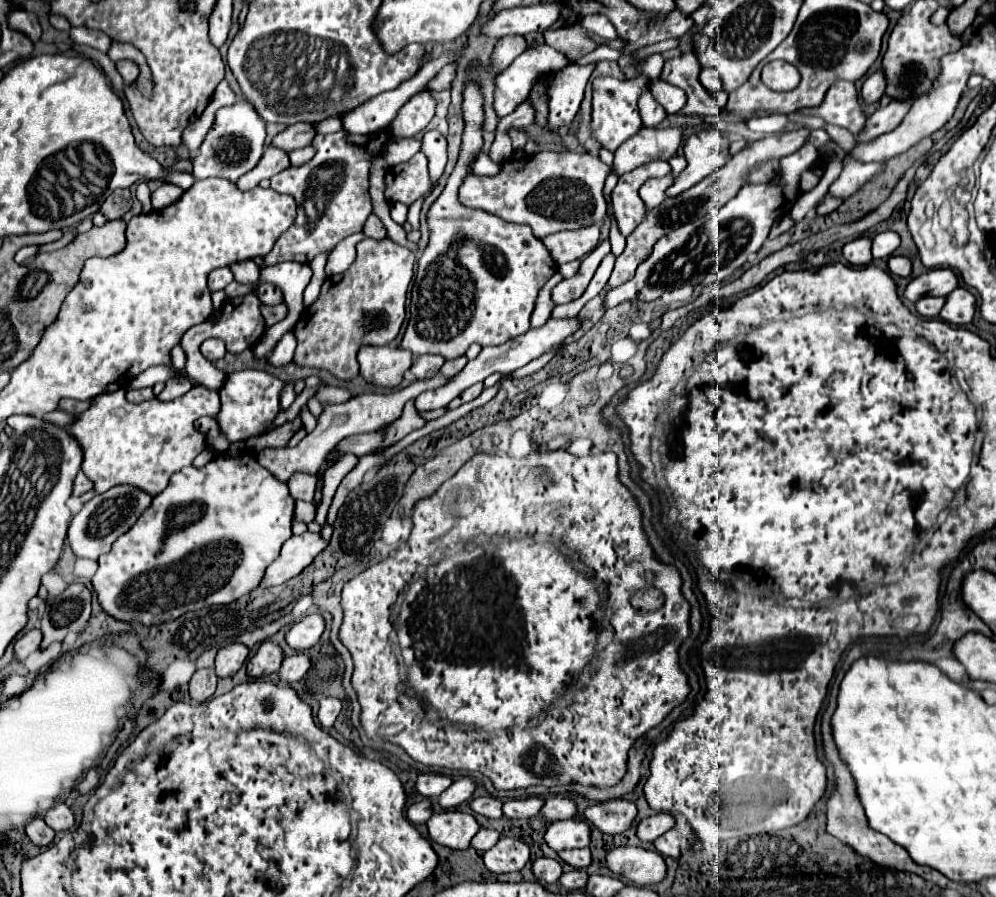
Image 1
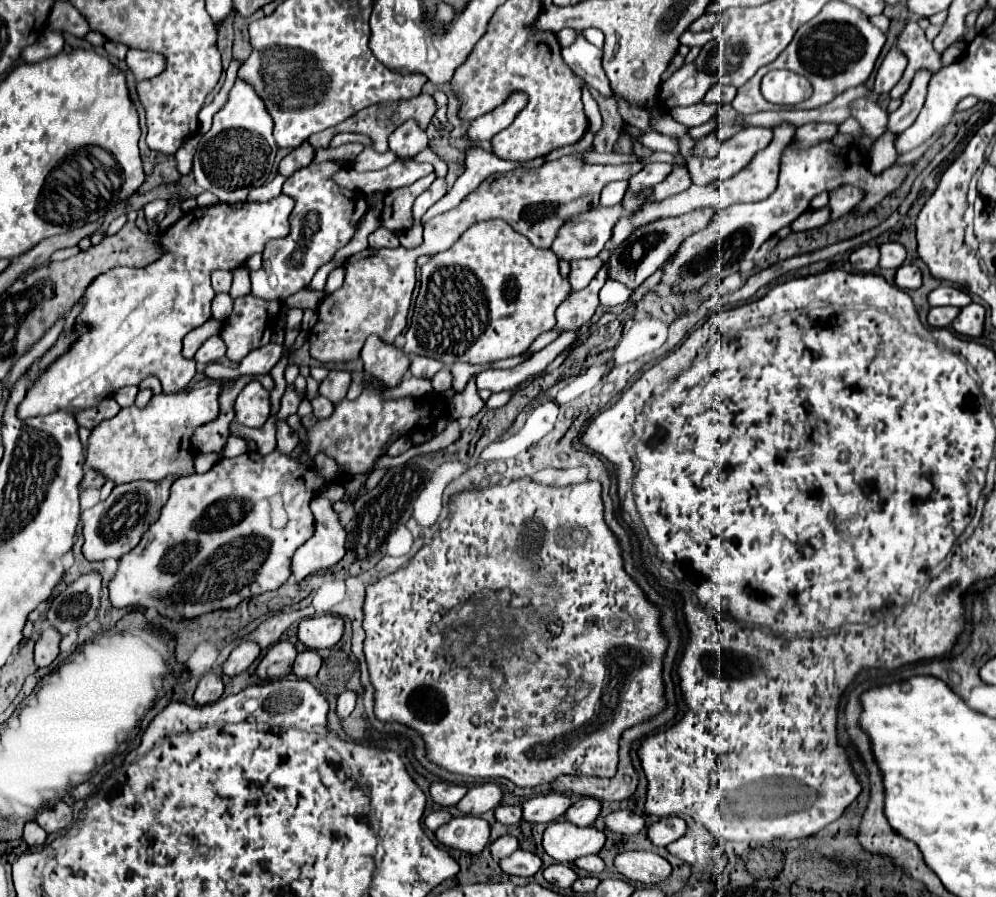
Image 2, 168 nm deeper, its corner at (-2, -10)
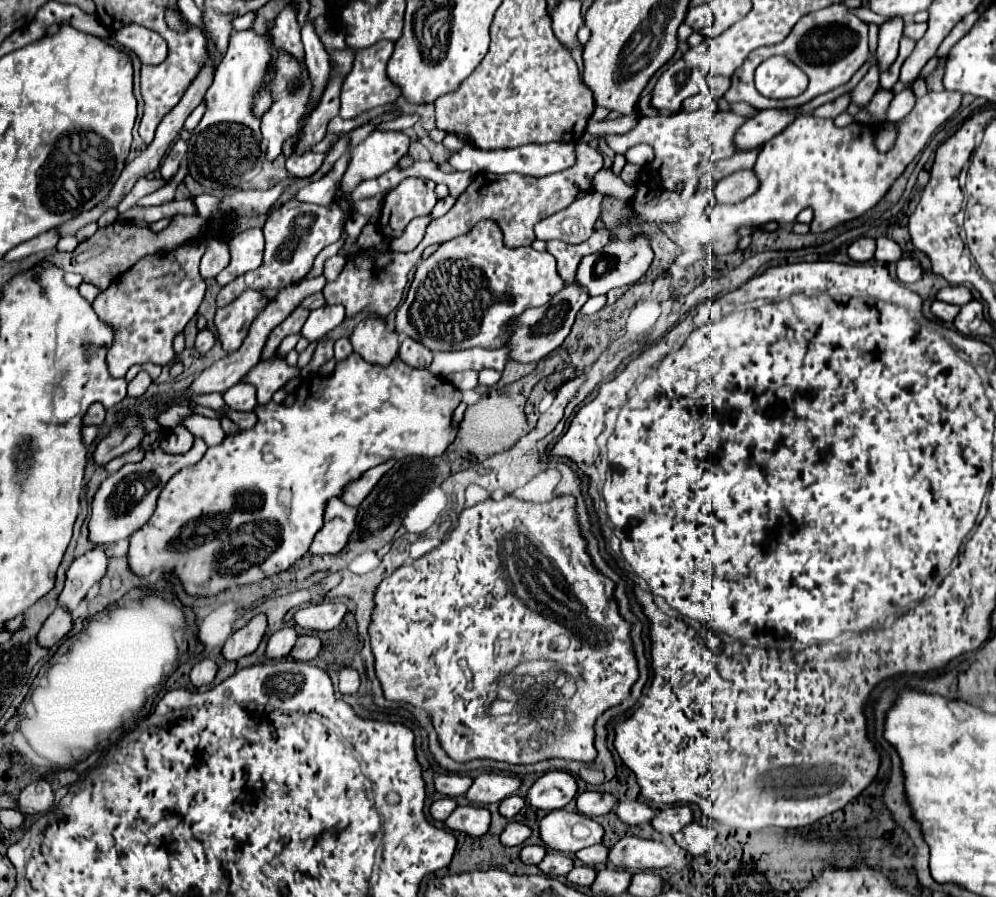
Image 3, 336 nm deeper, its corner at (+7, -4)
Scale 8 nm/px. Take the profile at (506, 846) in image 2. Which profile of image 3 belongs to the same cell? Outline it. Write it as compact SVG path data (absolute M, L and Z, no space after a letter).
M510 823L510 825L504 829L504 833L502 833L500 839L502 839L504 845L512 847L512 845L524 843L530 835L532 835L532 829L530 829L528 825L522 825L522 823Z

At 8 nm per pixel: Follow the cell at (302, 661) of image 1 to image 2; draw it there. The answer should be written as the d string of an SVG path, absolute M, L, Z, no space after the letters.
M301 651L293 663L293 675L299 679L311 679L321 667L321 657L315 651Z

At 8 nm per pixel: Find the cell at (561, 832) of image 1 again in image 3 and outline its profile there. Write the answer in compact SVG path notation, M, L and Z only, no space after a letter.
M552 811L540 821L542 841L560 853L576 853L584 847L596 845L602 841L604 829L594 819L570 813L570 811Z

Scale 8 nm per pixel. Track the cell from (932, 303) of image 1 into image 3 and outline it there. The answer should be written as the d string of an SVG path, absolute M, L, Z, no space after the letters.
M934 301L932 305L932 313L942 319L942 321L954 321L954 317L960 313L958 305L950 305L950 303L942 303L942 301Z

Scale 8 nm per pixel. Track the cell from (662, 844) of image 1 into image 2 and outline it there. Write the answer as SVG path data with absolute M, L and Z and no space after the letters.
M683 835L681 839L673 841L671 845L667 845L667 851L671 855L675 855L677 859L685 861L685 863L695 863L695 853L693 853L693 839Z

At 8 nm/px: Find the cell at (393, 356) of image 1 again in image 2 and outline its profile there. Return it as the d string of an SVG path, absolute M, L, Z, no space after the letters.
M371 335L361 349L365 373L375 377L387 387L397 387L409 371L409 357L395 345L383 343L377 335Z

